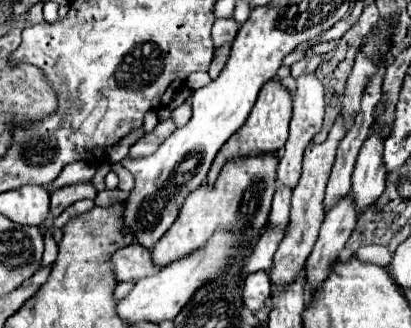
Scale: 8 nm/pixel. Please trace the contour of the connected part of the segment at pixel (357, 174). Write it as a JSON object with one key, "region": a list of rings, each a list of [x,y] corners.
{"region":[[[376,131],[370,133],[354,165],[352,197],[354,197],[354,207],[358,213],[372,207],[384,191],[386,169],[382,165],[382,143],[384,141],[378,139]]]}

